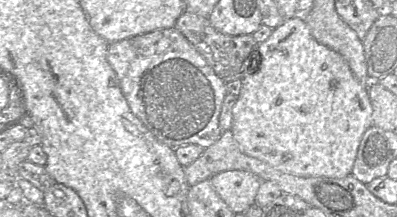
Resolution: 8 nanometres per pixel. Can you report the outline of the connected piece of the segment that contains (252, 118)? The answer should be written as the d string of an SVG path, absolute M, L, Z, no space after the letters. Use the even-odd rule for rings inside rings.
M292 17L273 29L270 37L258 44L256 57L247 68L250 55L245 59L245 75L242 77L242 88L233 107L233 121L231 131L240 150L246 155L262 160L275 169L301 177L329 177L343 178L351 174L356 159L359 144L364 132L372 123L372 106L368 93L368 87L361 84L351 72L346 60L336 51L317 42L311 35L309 26L305 20Z

